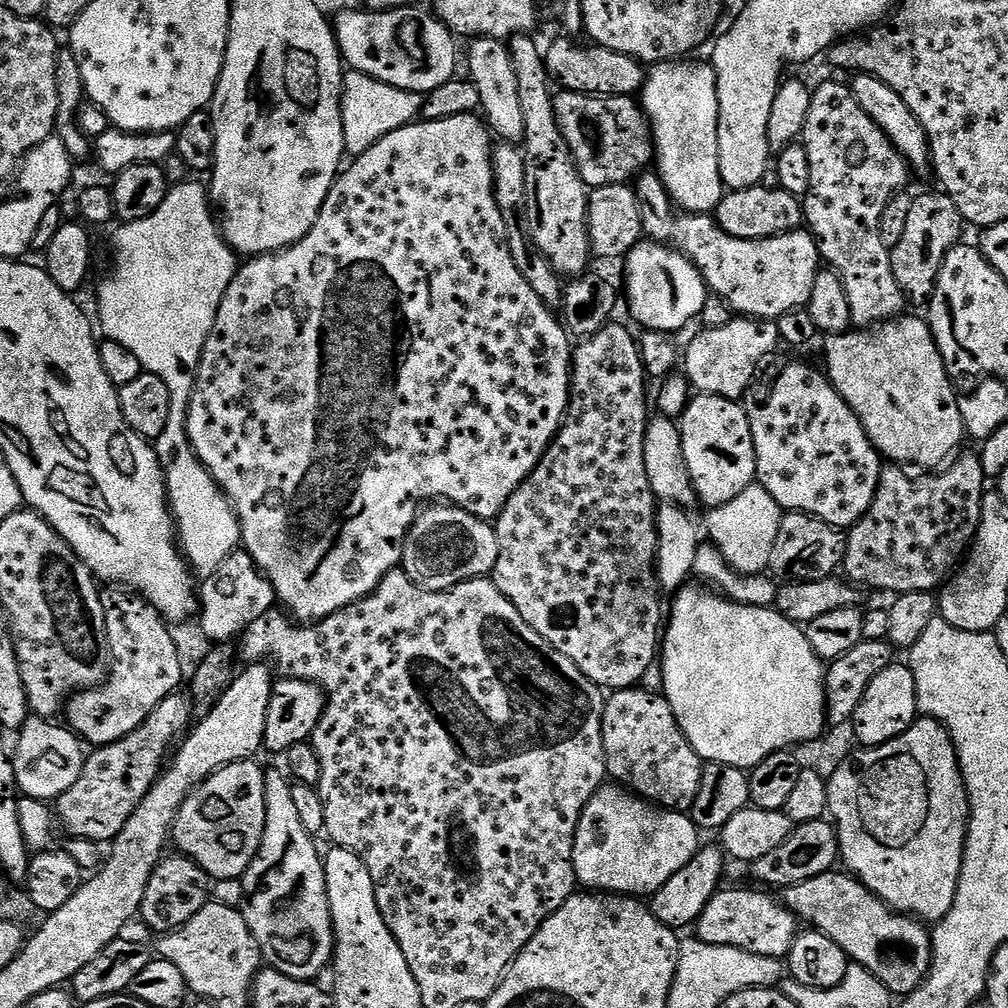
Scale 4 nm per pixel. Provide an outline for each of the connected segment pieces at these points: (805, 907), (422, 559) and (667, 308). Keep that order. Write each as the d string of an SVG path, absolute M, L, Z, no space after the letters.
M844 870L818 874L806 882L785 888L782 902L796 913L805 925L826 934L847 954L849 961L870 970L886 985L893 997L910 995L928 974L932 966L932 938L921 921L893 912L883 900Z
M436 502L425 507L412 523L411 530L404 540L404 559L402 571L420 588L428 588L432 592L444 592L467 580L488 578L495 573L498 562L498 538L495 527L489 521L480 520L474 514L455 507L447 502Z
M641 242L628 253L628 308L632 316L641 325L641 329L650 332L667 332L676 334L679 328L687 326L691 320L699 317L706 298L710 295L710 289L704 282L704 276L699 268L688 257L677 252L675 248L664 242Z

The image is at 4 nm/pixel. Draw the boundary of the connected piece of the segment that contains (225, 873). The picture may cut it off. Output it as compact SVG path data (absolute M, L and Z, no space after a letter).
M248 759L218 769L203 784L193 789L176 814L171 839L174 842L176 840L177 846L180 847L177 849L198 866L202 866L202 870L208 873L213 881L239 881L260 848L266 826L266 794L264 793L266 772L256 763L255 759Z

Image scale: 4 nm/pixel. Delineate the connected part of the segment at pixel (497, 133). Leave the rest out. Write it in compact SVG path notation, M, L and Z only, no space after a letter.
M475 39L468 52L469 79L478 90L480 108L489 131L503 143L521 143L525 134L522 106L519 105L518 78L514 73L511 49L500 40Z

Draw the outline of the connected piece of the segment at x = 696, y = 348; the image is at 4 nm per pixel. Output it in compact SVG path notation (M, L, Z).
M733 318L726 326L704 328L688 344L688 349L682 352L682 372L689 385L697 393L706 396L721 396L727 400L739 401L740 395L752 384L756 376L756 367L775 350L781 347L780 331L775 322L761 322L755 318Z

